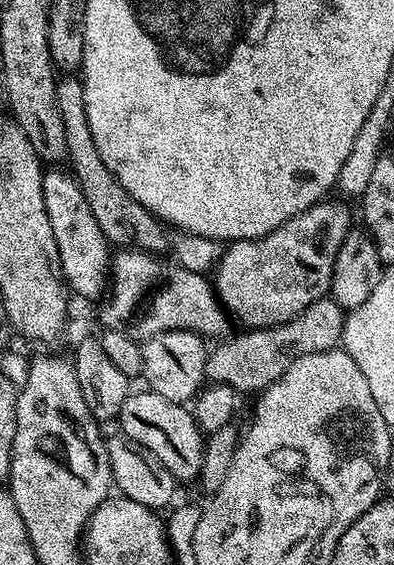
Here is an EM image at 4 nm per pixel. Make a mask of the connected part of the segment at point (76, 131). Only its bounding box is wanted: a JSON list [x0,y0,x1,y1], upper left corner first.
[55,76,169,256]

